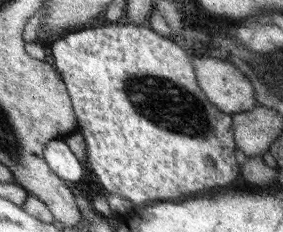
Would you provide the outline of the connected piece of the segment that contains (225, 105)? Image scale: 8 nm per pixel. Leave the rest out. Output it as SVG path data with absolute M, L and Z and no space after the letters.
M203 56L195 65L200 89L217 109L231 116L257 107L259 101L252 83L232 62Z

